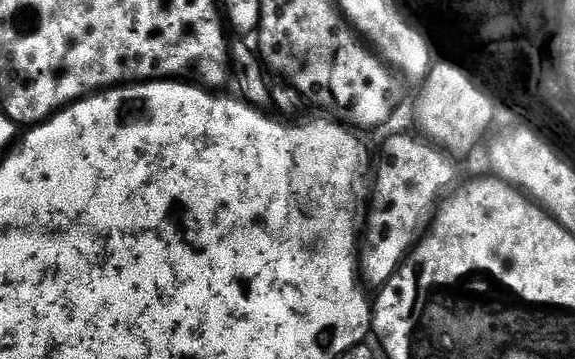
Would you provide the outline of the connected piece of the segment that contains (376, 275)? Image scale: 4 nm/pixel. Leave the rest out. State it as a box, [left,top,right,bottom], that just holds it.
[359,136,449,290]

